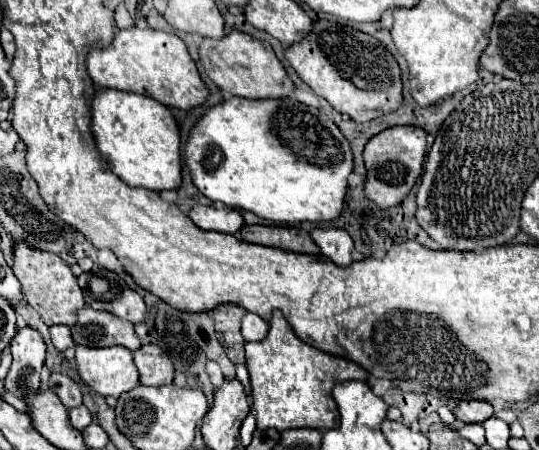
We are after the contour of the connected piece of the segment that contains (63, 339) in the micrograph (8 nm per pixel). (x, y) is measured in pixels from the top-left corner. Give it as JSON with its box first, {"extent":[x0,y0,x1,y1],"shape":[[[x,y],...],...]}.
{"extent":[53,326,71,350],"shape":[[[53,326],[53,344],[57,350],[67,350],[71,346],[69,326]]]}

